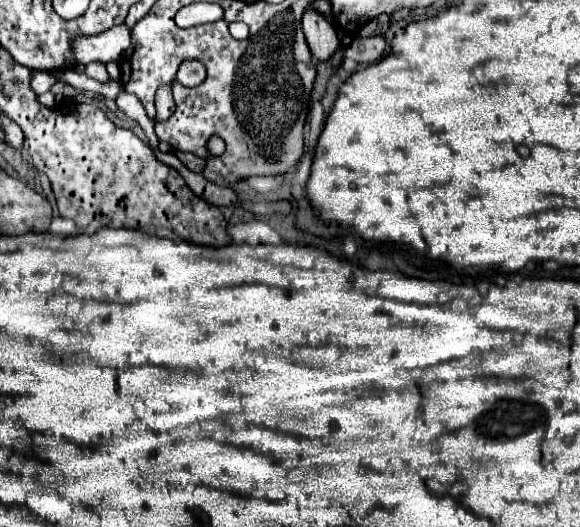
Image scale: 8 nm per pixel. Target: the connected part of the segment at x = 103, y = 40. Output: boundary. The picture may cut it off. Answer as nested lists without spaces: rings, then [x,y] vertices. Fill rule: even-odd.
[[[120,24],[102,34],[74,36],[70,46],[76,62],[80,64],[90,64],[94,60],[120,60],[120,56],[130,48],[130,30],[126,24]]]

